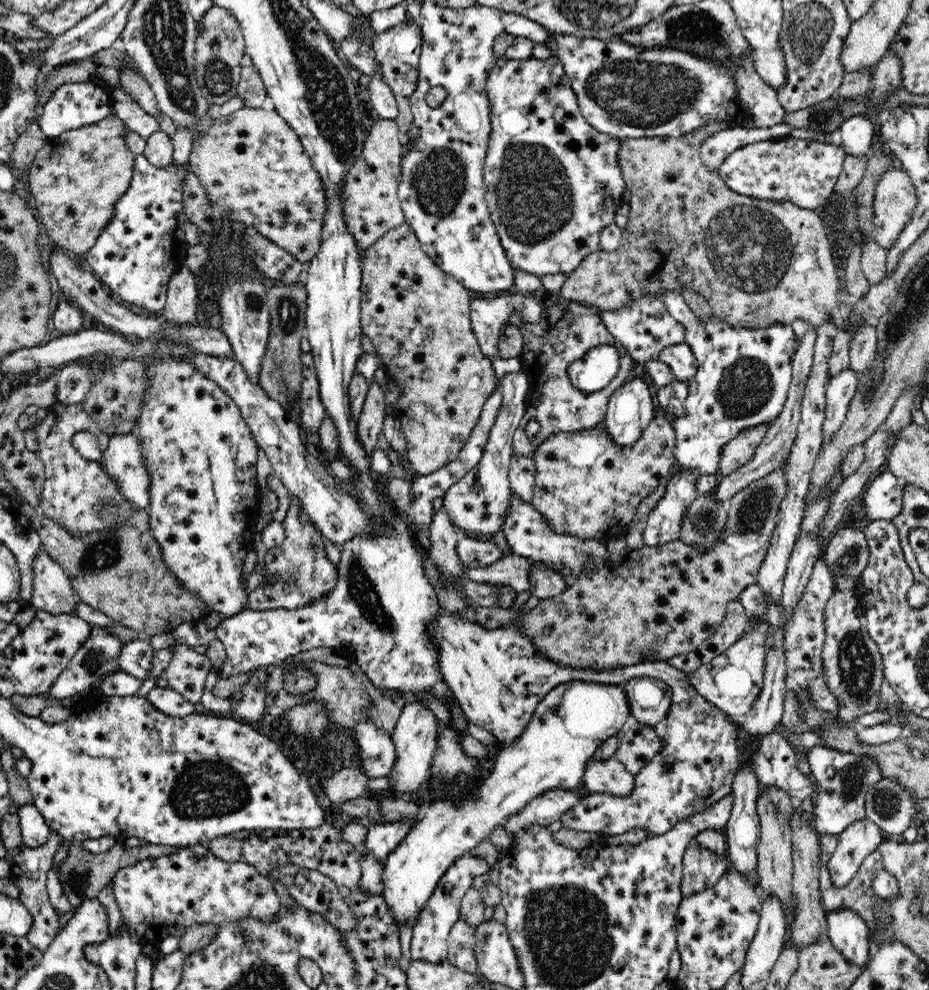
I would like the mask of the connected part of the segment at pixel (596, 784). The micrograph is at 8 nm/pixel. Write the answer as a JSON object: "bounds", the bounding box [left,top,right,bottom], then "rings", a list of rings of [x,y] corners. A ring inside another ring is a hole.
{"bounds":[583,757,634,795],"rings":[[[612,757],[608,760],[589,761],[583,772],[584,786],[592,792],[604,791],[616,795],[627,795],[633,787],[634,774]]]}

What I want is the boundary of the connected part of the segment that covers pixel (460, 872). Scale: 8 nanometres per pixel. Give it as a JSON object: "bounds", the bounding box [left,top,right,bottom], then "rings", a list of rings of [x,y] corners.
{"bounds":[410,855,491,964],"rings":[[[464,855],[453,862],[452,866],[440,877],[436,890],[418,911],[413,922],[410,954],[412,961],[424,961],[430,964],[440,964],[448,961],[449,936],[452,925],[460,917],[461,900],[468,888],[472,886],[475,876],[488,873],[491,864],[482,855]]]}

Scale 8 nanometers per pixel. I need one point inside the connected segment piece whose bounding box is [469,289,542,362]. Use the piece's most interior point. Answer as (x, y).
(488, 315)

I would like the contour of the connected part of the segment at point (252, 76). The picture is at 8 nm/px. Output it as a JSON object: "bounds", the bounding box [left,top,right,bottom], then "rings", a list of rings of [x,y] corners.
{"bounds":[237,52,267,108],"rings":[[[246,52],[243,54],[240,65],[242,66],[241,80],[238,82],[237,95],[244,98],[246,106],[260,108],[266,100],[267,93],[260,72]]]}

